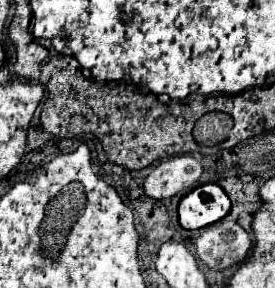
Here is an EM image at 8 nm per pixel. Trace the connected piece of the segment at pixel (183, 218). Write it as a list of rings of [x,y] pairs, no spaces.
[[[202,184],[186,194],[178,204],[180,226],[194,230],[194,226],[210,226],[230,212],[230,198],[218,184]]]

